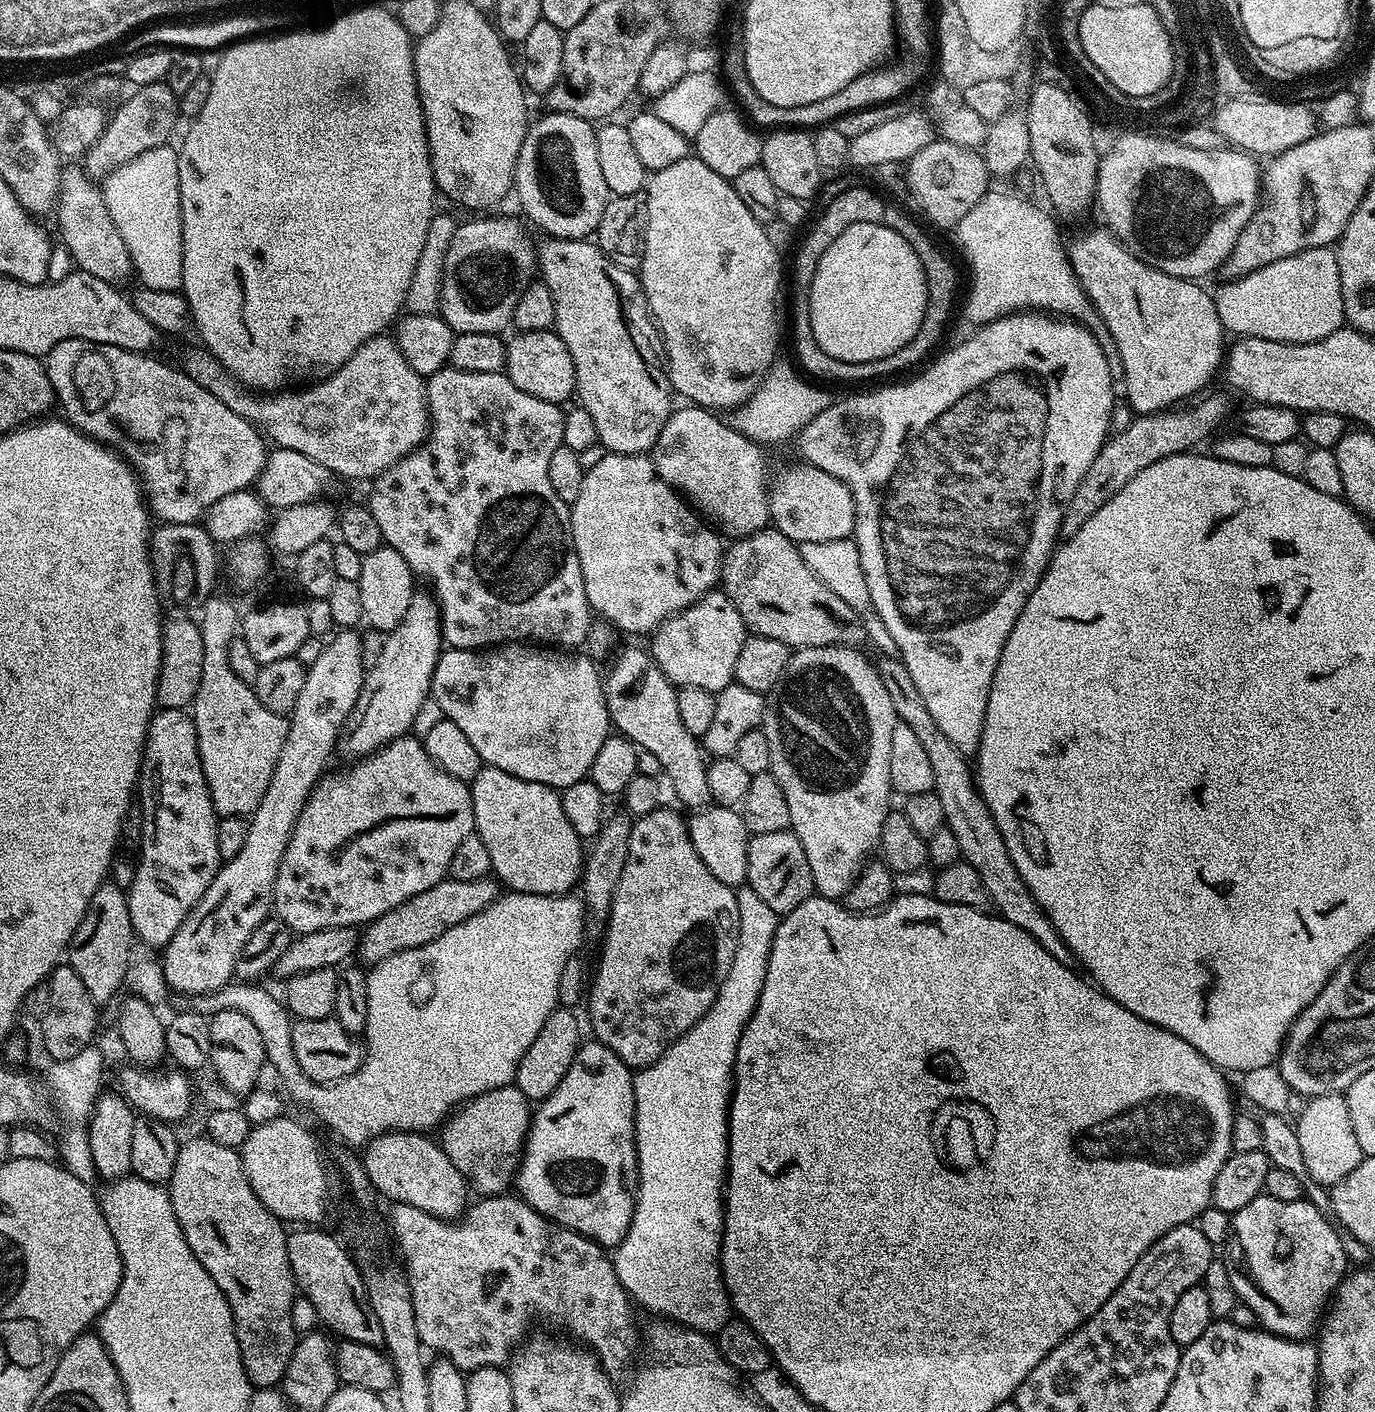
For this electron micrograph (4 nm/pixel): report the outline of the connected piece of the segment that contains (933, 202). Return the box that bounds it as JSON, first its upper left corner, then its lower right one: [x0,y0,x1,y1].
[906,138,992,229]

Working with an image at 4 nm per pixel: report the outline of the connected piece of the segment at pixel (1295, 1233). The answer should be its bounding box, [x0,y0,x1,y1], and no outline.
[1226,1194,1350,1340]

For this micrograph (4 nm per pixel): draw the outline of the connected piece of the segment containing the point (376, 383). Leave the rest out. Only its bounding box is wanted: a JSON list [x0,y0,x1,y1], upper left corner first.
[182,334,430,482]

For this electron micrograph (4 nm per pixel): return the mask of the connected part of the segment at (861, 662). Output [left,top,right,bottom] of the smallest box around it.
[763,644,898,901]

